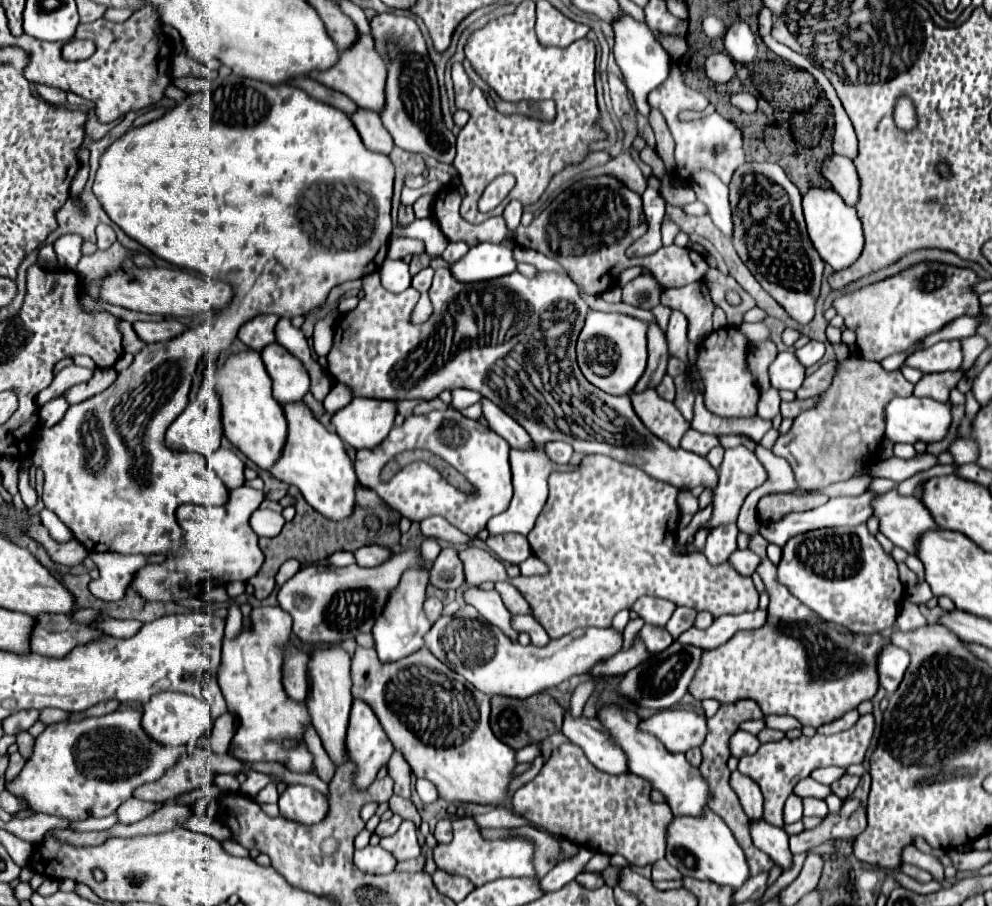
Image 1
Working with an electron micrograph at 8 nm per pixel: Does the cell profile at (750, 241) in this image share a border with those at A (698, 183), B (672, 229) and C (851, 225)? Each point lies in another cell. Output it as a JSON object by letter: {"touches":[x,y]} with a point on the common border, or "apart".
{"A":{"touches":[731,212]},"B":"apart","C":{"touches":[807,232]}}

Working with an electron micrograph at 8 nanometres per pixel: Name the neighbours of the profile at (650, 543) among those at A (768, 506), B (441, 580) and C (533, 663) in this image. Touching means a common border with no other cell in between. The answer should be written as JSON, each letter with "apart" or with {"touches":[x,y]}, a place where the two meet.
{"A":"apart","B":{"touches":[463,565]},"C":{"touches":[580,627]}}

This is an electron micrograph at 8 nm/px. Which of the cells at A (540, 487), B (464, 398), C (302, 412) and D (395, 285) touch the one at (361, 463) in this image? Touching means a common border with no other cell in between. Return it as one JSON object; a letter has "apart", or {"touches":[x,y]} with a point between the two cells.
{"A":{"touches":[512,489]},"B":{"touches":[455,408]},"C":{"touches":[355,473]},"D":"apart"}

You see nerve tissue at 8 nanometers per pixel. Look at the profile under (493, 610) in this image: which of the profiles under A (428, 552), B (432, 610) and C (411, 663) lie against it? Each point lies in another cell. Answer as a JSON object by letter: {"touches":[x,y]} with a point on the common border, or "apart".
{"A":"apart","B":"apart","C":"apart"}

